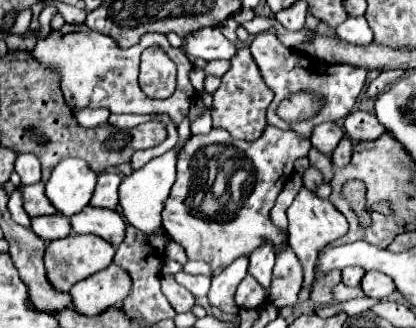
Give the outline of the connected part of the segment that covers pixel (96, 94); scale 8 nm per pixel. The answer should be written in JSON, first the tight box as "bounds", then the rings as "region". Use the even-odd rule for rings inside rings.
{"bounds":[36,24,196,122],"region":[[[64,24],[60,30],[52,30],[48,38],[38,40],[36,56],[40,56],[40,62],[52,64],[62,74],[62,94],[70,110],[82,110],[82,108],[108,108],[112,114],[170,114],[174,122],[180,122],[192,104],[192,98],[196,94],[194,86],[188,80],[188,72],[194,68],[188,56],[180,48],[172,48],[164,34],[160,32],[146,32],[138,44],[130,48],[120,48],[114,38],[90,30],[84,24]],[[158,44],[172,60],[176,60],[178,68],[178,82],[176,92],[166,100],[154,100],[148,98],[140,86],[138,86],[138,64],[140,54],[152,46]]]}

